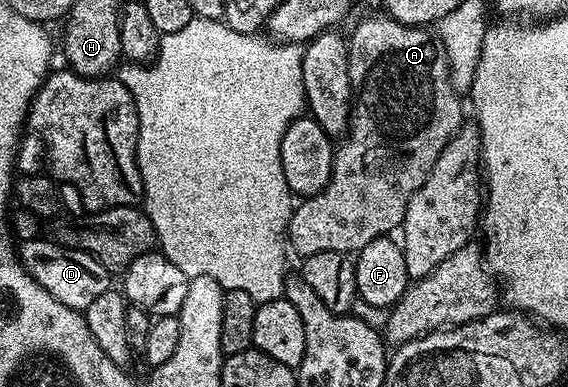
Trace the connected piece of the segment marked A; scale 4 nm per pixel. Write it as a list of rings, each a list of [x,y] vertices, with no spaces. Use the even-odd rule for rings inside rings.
[[[386,16],[361,19],[356,24],[355,31],[349,34],[347,44],[347,81],[351,84],[349,125],[345,131],[345,137],[338,143],[335,151],[329,184],[320,194],[314,194],[311,198],[302,199],[292,209],[291,220],[287,223],[285,234],[289,239],[290,249],[292,246],[299,253],[299,256],[316,254],[317,252],[341,252],[342,254],[350,255],[352,252],[365,248],[365,244],[369,244],[373,239],[382,238],[398,231],[402,227],[405,208],[409,204],[413,192],[417,192],[421,188],[421,184],[425,184],[425,180],[429,176],[433,164],[439,159],[439,154],[445,148],[445,144],[461,129],[465,122],[465,119],[463,119],[463,106],[459,103],[459,98],[461,98],[460,91],[455,90],[451,83],[451,66],[447,63],[447,53],[442,42],[439,41],[438,37],[430,29],[417,26],[403,26]]]

